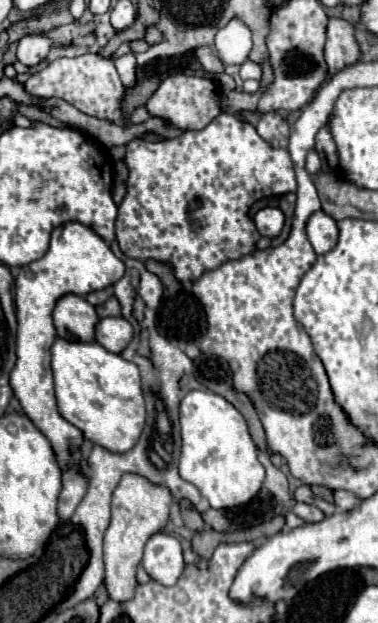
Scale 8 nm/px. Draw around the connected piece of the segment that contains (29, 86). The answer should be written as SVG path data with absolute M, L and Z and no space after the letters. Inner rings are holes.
M84 54L78 58L58 58L54 64L48 64L44 70L38 70L30 74L26 80L26 92L38 98L60 98L66 100L68 104L76 106L80 112L100 118L100 120L110 120L120 126L128 124L142 124L150 118L144 106L138 106L130 116L124 116L122 112L122 102L126 96L126 90L118 78L118 72L114 68L112 60L106 60L98 54Z

